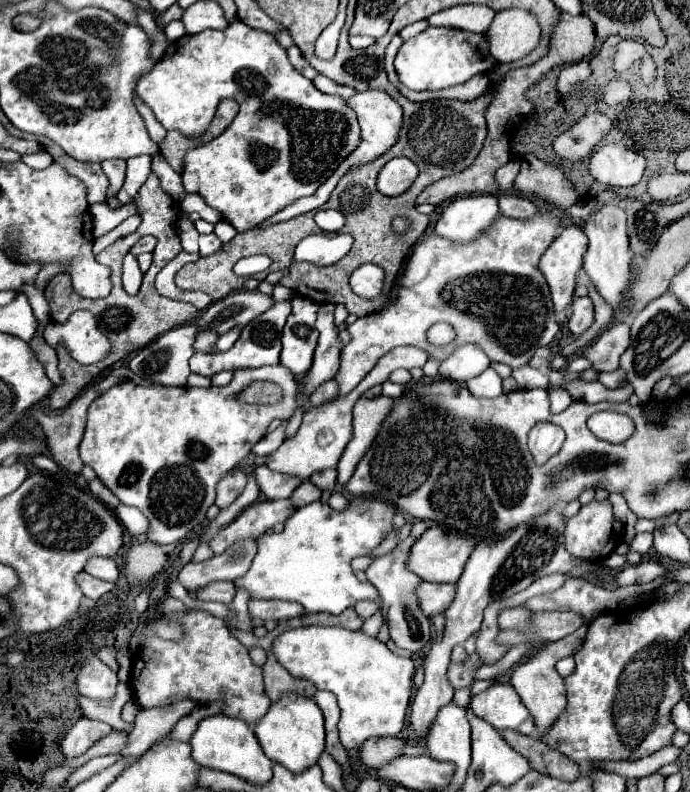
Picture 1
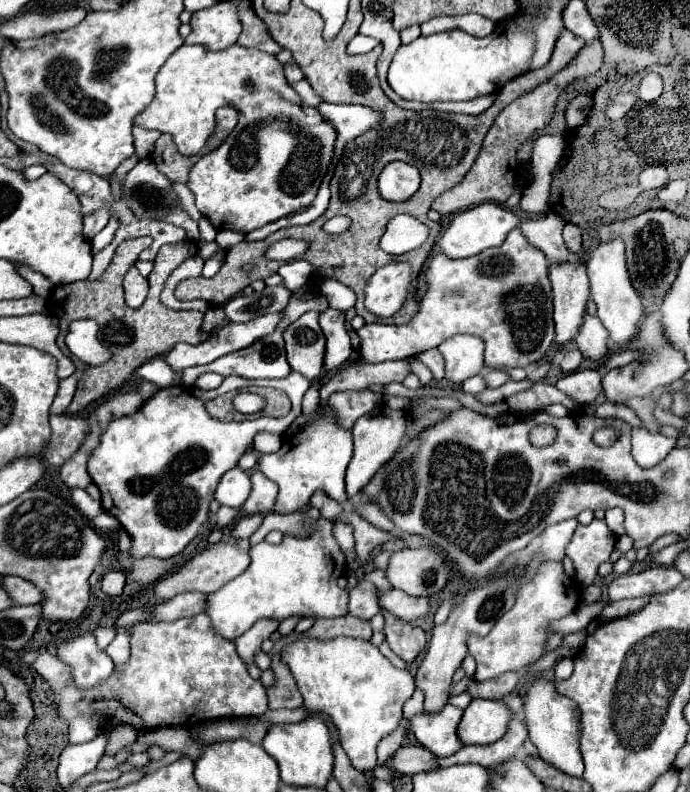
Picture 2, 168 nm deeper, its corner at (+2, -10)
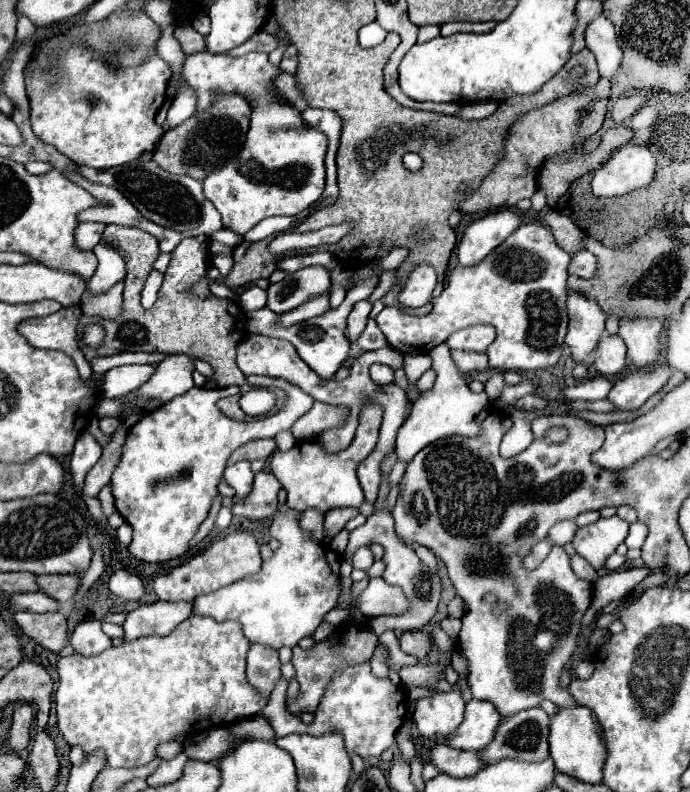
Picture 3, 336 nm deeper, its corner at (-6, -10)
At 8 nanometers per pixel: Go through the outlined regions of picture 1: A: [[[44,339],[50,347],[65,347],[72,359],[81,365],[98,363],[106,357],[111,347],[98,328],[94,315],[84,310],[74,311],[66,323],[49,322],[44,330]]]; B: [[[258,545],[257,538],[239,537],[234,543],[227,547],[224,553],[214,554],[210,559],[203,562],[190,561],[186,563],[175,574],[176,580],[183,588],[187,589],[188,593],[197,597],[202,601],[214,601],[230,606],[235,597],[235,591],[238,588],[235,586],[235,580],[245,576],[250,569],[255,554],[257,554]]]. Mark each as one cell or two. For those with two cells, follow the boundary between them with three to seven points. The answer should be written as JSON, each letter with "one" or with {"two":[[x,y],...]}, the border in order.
{"A":"one","B":{"two":[[233,581],[231,579],[215,580],[190,594]]}}

